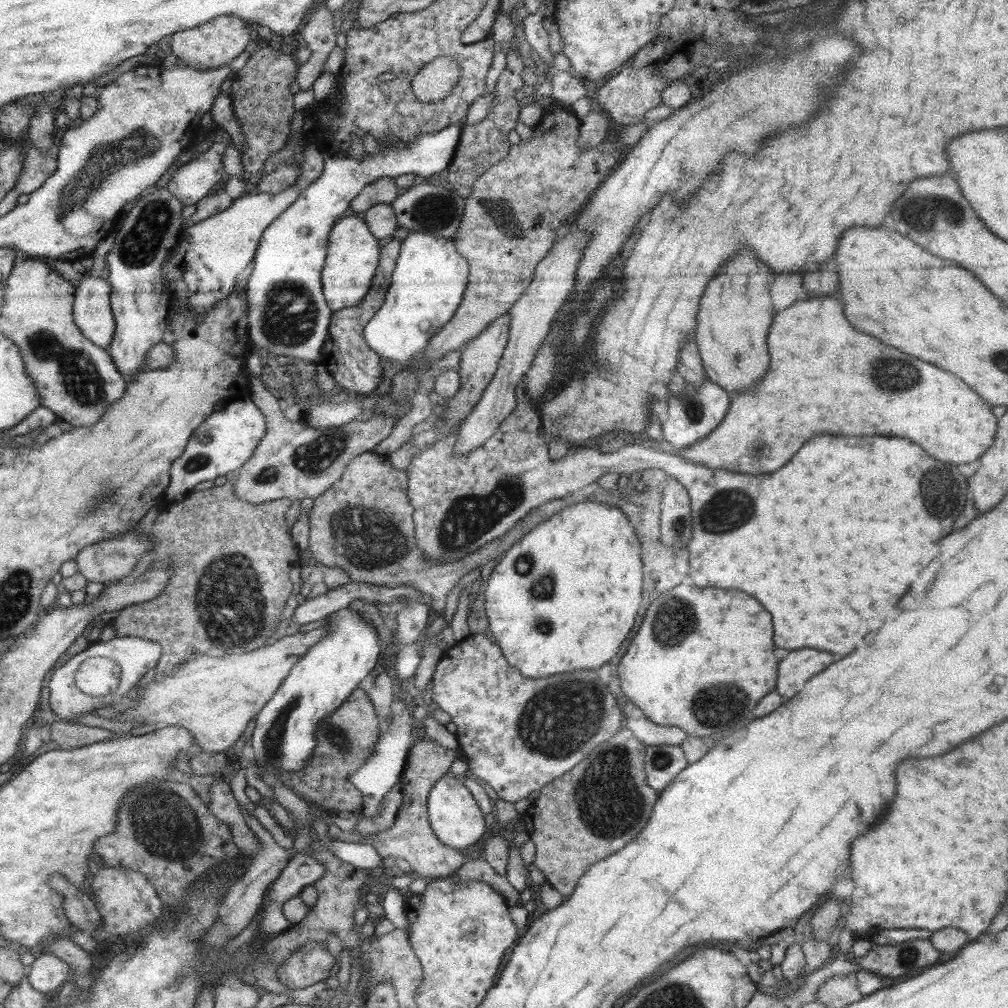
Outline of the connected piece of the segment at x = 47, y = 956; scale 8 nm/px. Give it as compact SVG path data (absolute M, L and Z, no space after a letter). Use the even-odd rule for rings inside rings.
M45 953L32 963L28 969L28 982L40 992L52 992L70 979L71 968L54 953Z

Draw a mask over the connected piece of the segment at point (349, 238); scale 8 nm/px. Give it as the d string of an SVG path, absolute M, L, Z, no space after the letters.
M352 215L332 225L328 236L325 266L321 273L321 284L328 306L333 311L361 303L362 298L370 291L380 256L379 239L370 232L364 219Z

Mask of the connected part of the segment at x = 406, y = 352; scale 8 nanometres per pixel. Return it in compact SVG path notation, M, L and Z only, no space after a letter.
M410 232L401 249L391 286L382 306L364 328L366 344L387 360L402 366L426 350L428 340L454 316L465 296L469 276L467 259L461 256L450 238L438 234Z

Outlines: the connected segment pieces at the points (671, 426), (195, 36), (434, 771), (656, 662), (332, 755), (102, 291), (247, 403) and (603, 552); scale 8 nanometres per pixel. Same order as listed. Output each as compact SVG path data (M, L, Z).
M704 377L704 381L698 386L687 384L684 382L684 391L680 393L681 397L674 398L676 389L673 384L669 386L668 410L666 410L666 422L662 424L662 436L665 441L668 441L678 449L694 445L710 434L728 411L730 407L730 395L724 387L715 384L712 379Z
M220 16L190 30L180 30L174 36L170 36L166 42L170 48L168 51L178 57L178 62L196 67L196 69L209 69L228 65L230 61L245 53L244 49L250 42L250 30L248 22L240 20L238 16Z
M433 740L414 744L409 749L406 767L398 785L403 802L394 823L388 829L374 835L366 835L366 837L358 831L352 831L344 836L346 838L344 842L370 844L382 859L388 856L404 858L409 862L412 871L422 878L434 880L454 876L467 861L466 857L458 849L446 846L434 834L426 806L434 783L450 773L450 766L458 757L461 757L458 751L448 750Z
M680 584L672 590L668 590L666 594L660 594L650 604L638 634L632 638L626 654L622 656L622 660L618 664L617 678L626 699L630 698L635 706L643 710L644 716L648 717L650 721L662 726L680 727L686 731L688 736L700 738L700 736L710 736L720 730L730 732L730 728L734 728L734 730L744 728L754 718L752 710L756 708L758 700L776 688L776 666L778 666L778 660L774 656L774 644L772 644L772 618L760 606L760 602L756 602L752 596L748 596L740 590L716 590L716 588L698 588L698 586Z
M356 687L334 713L318 723L314 731L315 746L304 767L299 772L282 773L281 782L302 800L317 803L326 812L358 813L362 805L362 792L350 778L370 757L380 732L372 701L363 689Z
M91 274L79 281L73 295L74 323L96 346L108 348L116 329L110 304L110 284L105 274Z
M250 398L225 403L222 410L214 411L198 428L195 428L184 452L172 463L170 482L162 499L180 502L199 482L216 480L218 476L238 470L252 457L254 449L265 434L266 418Z
M588 496L588 502L574 502L570 508L564 508L562 512L558 512L558 514L554 514L554 516L550 516L548 520L544 520L538 525L532 527L527 534L522 536L522 539L514 545L508 547L506 553L502 556L499 563L493 568L492 573L487 579L486 587L484 588L484 598L485 598L485 611L486 616L488 618L488 626L490 627L490 632L492 632L492 640L493 642L501 648L503 652L504 658L510 663L510 666L516 667L524 677L528 678L542 678L552 676L552 674L560 674L564 672L572 672L578 669L596 669L598 670L598 666L604 665L604 662L608 662L610 658L614 658L616 656L616 652L620 650L620 646L624 644L624 640L626 640L626 636L630 634L630 630L632 630L632 626L636 624L636 614L638 614L638 608L640 608L640 594L642 594L642 562L640 562L640 546L638 540L638 535L636 535L636 531L634 530L633 519L628 519L626 517L626 513L622 511L622 509L618 509L618 504L609 505L608 503L600 503L598 501L590 501L590 497Z

